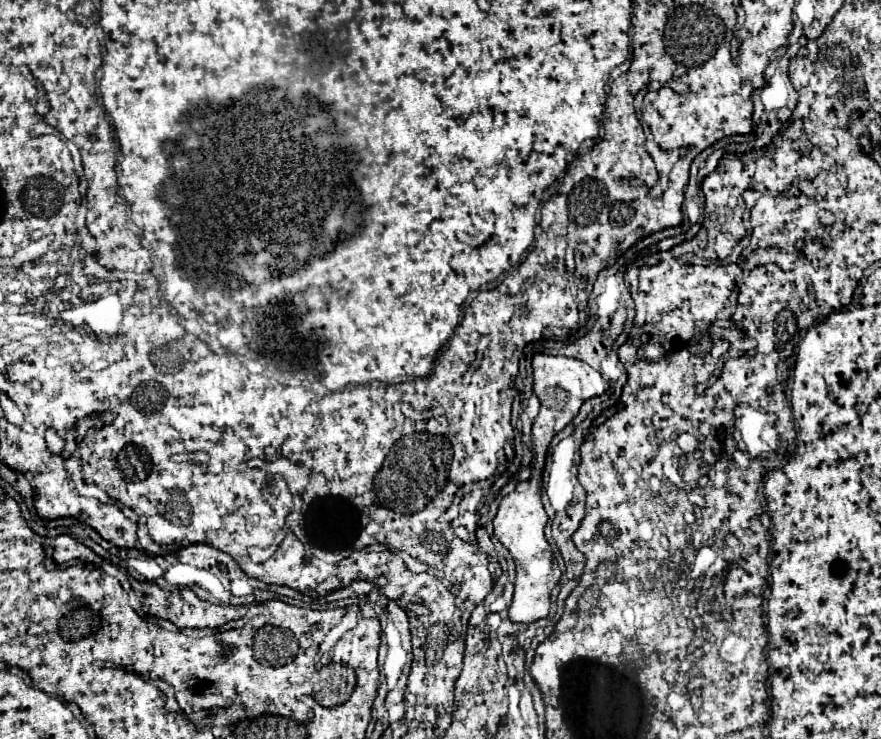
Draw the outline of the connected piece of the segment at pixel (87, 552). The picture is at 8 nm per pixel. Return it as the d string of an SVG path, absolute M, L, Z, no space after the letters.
M60 535L60 537L54 537L54 539L44 539L44 545L52 547L52 559L58 565L66 563L66 561L72 561L72 559L80 559L80 561L96 563L96 565L102 563L102 557L98 557L90 547L86 547L84 543L72 539L70 535Z

